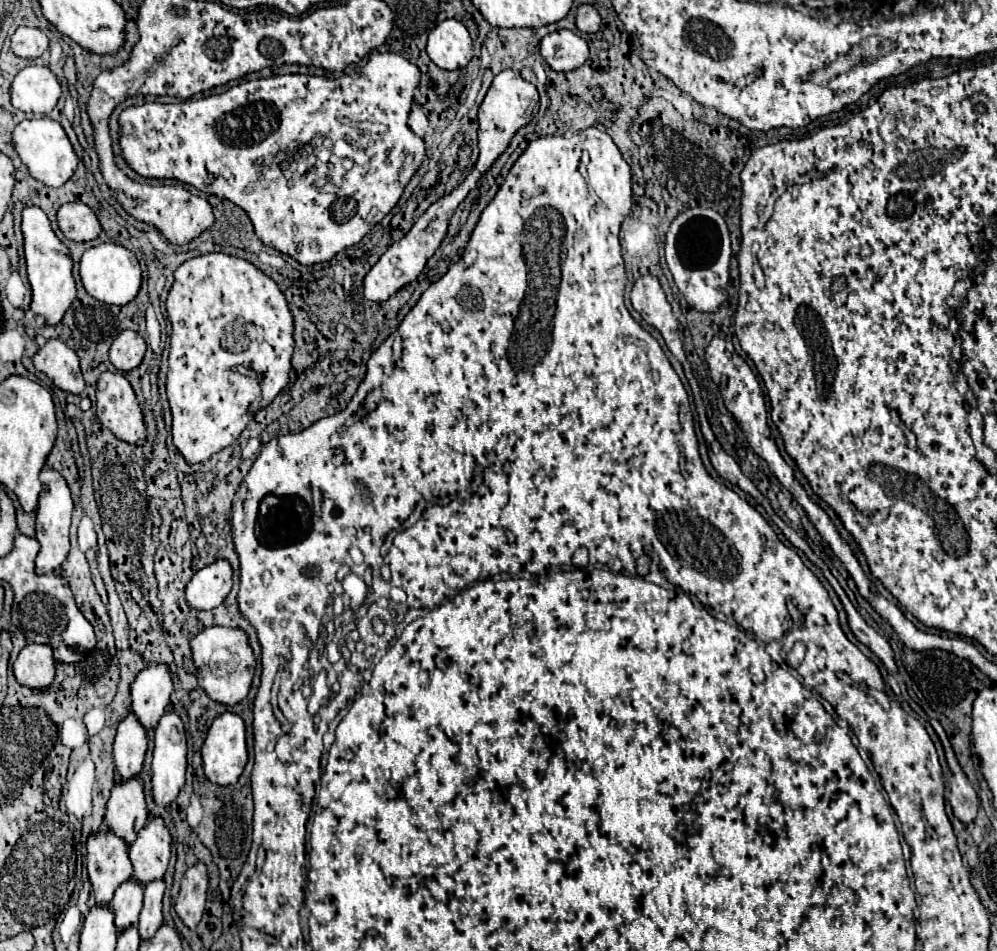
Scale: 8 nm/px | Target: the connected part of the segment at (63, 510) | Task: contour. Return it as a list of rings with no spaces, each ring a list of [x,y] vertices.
[[[44,466],[40,472],[40,480],[44,482],[46,490],[38,498],[38,514],[36,514],[36,538],[42,546],[36,556],[36,574],[48,574],[48,572],[54,572],[56,568],[60,568],[60,564],[64,562],[64,558],[70,550],[68,530],[70,530],[70,516],[72,516],[72,496],[70,496],[70,488],[60,472]]]

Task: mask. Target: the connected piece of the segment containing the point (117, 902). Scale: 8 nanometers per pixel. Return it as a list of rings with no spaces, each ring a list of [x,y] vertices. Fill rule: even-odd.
[[[134,878],[122,882],[112,898],[112,910],[116,914],[116,928],[124,930],[124,926],[132,926],[138,922],[138,914],[142,910],[144,886]]]

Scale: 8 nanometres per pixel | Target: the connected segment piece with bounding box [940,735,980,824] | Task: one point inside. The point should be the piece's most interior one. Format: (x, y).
(962, 797)

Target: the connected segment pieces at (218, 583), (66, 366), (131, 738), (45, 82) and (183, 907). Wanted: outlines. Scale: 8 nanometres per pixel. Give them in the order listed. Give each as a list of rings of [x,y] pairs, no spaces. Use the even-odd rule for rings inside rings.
[[[218,558],[206,568],[198,570],[186,586],[186,600],[196,610],[212,610],[224,602],[232,590],[232,566]]]
[[[48,340],[42,348],[38,348],[32,362],[34,368],[44,372],[60,390],[82,394],[84,378],[80,372],[80,360],[76,352],[62,340]]]
[[[128,710],[124,720],[118,724],[114,742],[114,762],[120,778],[132,778],[140,774],[146,748],[148,732],[140,724],[138,716],[132,710]]]
[[[48,66],[22,68],[10,86],[12,106],[22,112],[50,114],[62,96],[62,86]]]
[[[198,860],[192,868],[186,870],[182,878],[178,902],[176,902],[176,914],[182,918],[182,922],[188,928],[194,928],[204,914],[208,886],[210,886],[210,880],[208,880],[206,864]]]

